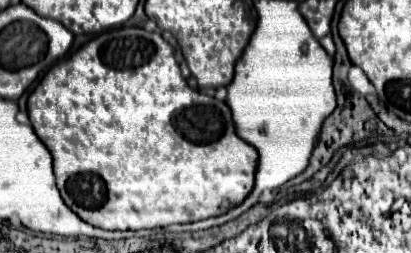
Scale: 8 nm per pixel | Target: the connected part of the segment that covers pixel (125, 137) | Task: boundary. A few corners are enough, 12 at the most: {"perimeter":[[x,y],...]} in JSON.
{"perimeter":[[124,26],[28,116],[102,230],[222,216],[258,152],[226,102]]}

